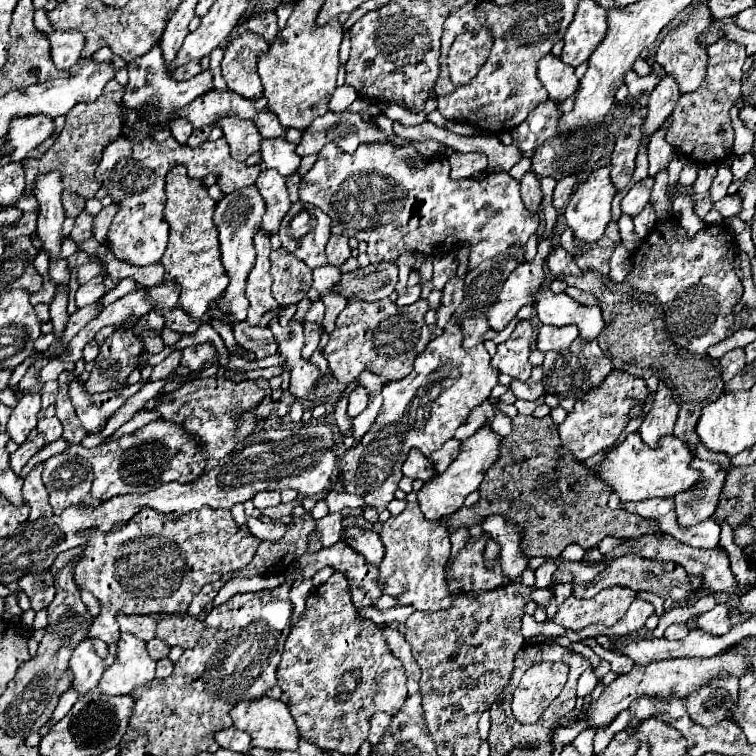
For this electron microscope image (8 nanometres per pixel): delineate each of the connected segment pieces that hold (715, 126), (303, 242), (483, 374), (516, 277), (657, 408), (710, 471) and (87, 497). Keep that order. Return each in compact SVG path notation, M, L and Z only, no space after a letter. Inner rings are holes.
M721 39L707 49L707 55L709 55L709 63L707 63L707 75L703 83L695 91L685 93L681 97L681 101L671 113L673 123L665 133L667 143L675 147L675 155L685 157L687 161L697 165L721 163L733 153L731 149L733 127L731 127L729 109L733 105L737 105L739 109L745 107L745 99L741 95L741 67L747 59L745 49L741 49L741 45L735 45L727 39Z
M297 201L291 205L289 213L285 215L281 229L279 229L279 237L283 241L283 247L293 253L295 257L299 257L301 261L307 263L307 267L315 269L327 263L327 255L325 255L325 245L331 237L331 219L317 207ZM301 211L305 211L311 217L311 227L305 235L301 237L293 237L291 235L291 221L295 215L299 215Z
M453 317L445 329L443 335L435 337L427 351L423 351L413 365L413 371L397 381L389 381L383 387L383 407L371 425L369 433L365 437L349 447L341 459L339 459L339 475L343 479L347 493L359 493L365 499L365 505L375 507L379 513L387 509L387 505L393 501L393 495L397 491L397 483L401 481L401 465L407 457L407 453L417 447L425 457L429 457L433 451L437 451L445 441L449 441L459 425L463 425L471 413L471 409L485 399L489 399L493 387L499 383L499 371L491 367L491 355L487 352L484 344L478 345L478 349L463 349L463 333L461 323L457 317Z
M539 239L539 251L535 255L533 261L529 263L521 263L505 281L497 303L491 307L491 311L487 313L487 321L489 327L493 331L503 331L511 319L515 319L517 311L523 305L531 305L533 303L533 293L539 291L541 283L543 283L543 267L545 261L549 257L553 249L553 239Z
M660 381L655 393L655 403L653 409L649 411L649 415L645 417L645 421L639 427L639 435L647 445L657 447L659 439L665 435L673 435L673 427L677 421L677 413L679 413L679 405L673 399L671 389Z
M695 457L691 465L701 473L701 481L697 481L693 489L675 495L675 511L681 527L701 523L715 513L727 475L723 469L717 469L717 465L713 465L711 461L703 461L699 457Z
M55 455L43 463L43 485L49 491L53 513L91 501L93 469L77 455Z

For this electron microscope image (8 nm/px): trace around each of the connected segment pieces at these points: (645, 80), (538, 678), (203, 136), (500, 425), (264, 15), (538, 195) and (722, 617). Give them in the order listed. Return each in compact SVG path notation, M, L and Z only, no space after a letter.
M629 69L629 73L625 73L625 85L629 87L629 95L633 99L639 99L639 95L643 95L643 93L651 93L659 79L661 77L653 75L653 73L647 77L639 77L633 69Z
M562 662L537 663L525 671L513 691L513 717L519 723L535 723L549 703L561 693L569 667Z
M201 127L201 129L195 129L195 131L193 131L193 135L189 137L187 145L189 145L189 147L199 147L199 145L203 145L203 143L207 141L207 137L209 137L209 131L211 131L211 127Z
M497 413L497 415L495 415L495 419L491 421L491 427L493 427L495 433L499 433L499 435L503 435L503 437L509 435L511 429L513 429L511 419L509 419L507 415L503 415L503 413Z
M261 11L261 13L253 13L247 21L247 29L265 37L267 43L273 43L279 29L277 29L277 15L275 11Z
M531 171L525 173L523 179L521 179L521 197L523 197L523 203L527 205L529 211L537 211L539 209L541 199L543 199L541 183Z
M719 603L715 609L697 615L695 627L703 629L709 635L725 635L725 633L729 633L729 629L731 629L729 607L723 605L723 603Z

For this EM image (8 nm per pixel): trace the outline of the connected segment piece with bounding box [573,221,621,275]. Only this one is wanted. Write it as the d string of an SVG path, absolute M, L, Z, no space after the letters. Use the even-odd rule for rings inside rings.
M611 221L607 225L607 237L601 237L599 241L593 241L593 245L585 243L585 241L577 241L577 253L575 263L585 271L585 269L595 269L603 275L609 273L609 257L613 253L613 249L617 245L621 245L621 237L619 237L619 229L617 229L617 221Z

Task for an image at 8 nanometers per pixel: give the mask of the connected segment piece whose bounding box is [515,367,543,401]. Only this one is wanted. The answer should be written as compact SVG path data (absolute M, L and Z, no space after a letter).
M535 367L531 377L527 379L527 383L521 385L521 391L515 393L519 399L525 399L525 401L537 401L541 395L543 395L543 383L541 383L541 377L543 377L543 371L541 367Z

